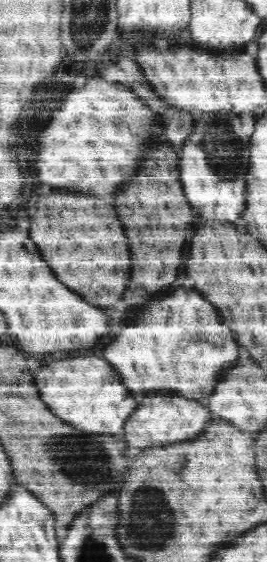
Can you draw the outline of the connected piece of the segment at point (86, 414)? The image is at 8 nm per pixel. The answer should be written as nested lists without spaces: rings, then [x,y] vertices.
[[[72,358],[60,360],[36,374],[36,384],[40,384],[43,400],[60,418],[89,432],[116,434],[120,432],[128,418],[138,408],[138,402],[132,398],[132,392],[122,384],[120,374],[104,358]]]

